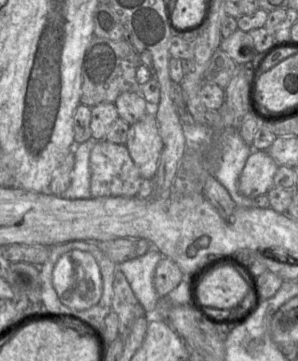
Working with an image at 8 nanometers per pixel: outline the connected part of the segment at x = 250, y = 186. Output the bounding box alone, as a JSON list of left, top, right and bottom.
[239,150,278,199]

